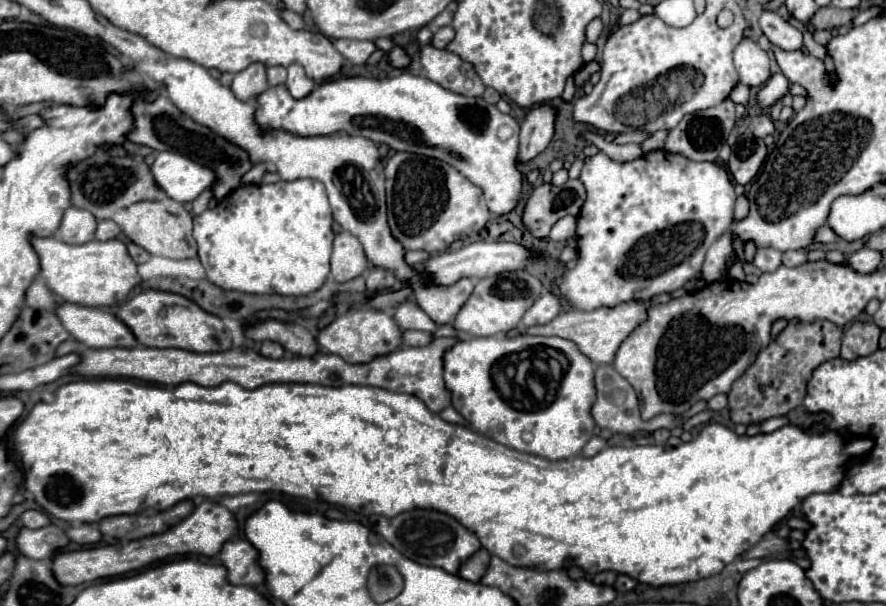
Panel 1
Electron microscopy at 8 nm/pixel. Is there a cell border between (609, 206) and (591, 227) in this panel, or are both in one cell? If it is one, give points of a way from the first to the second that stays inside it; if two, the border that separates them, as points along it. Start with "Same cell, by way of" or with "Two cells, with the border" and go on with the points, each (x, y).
Same cell, by way of (599, 214)

